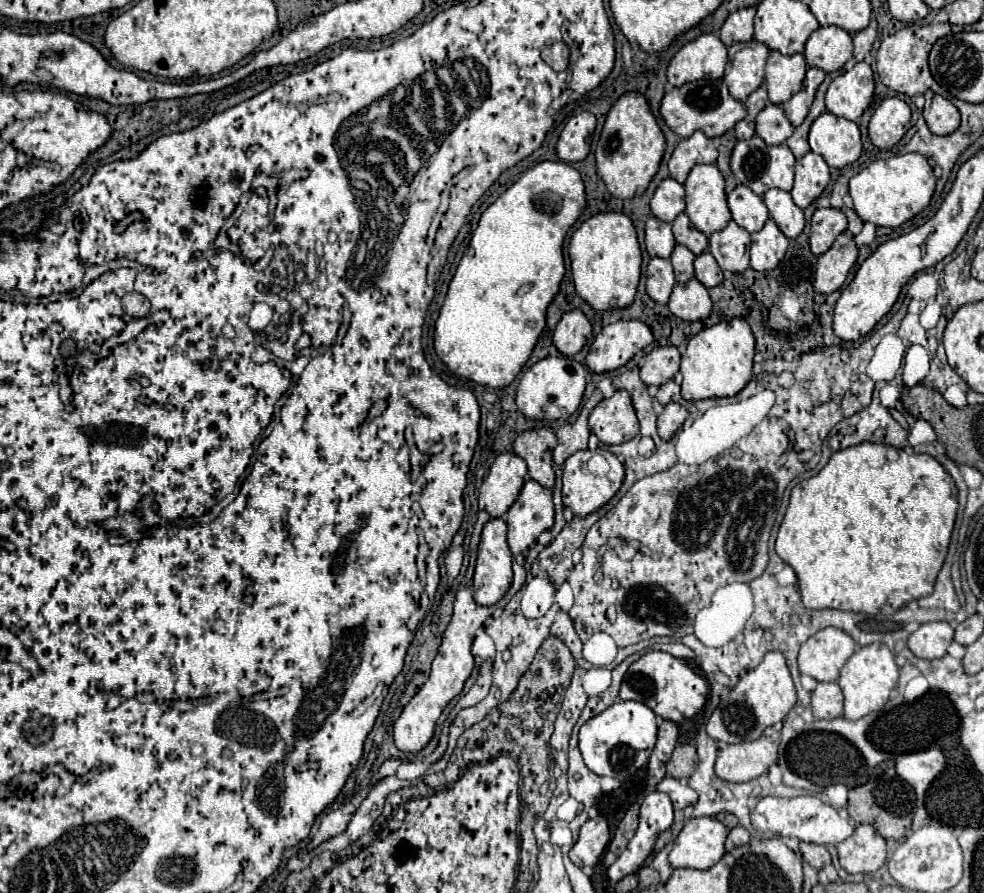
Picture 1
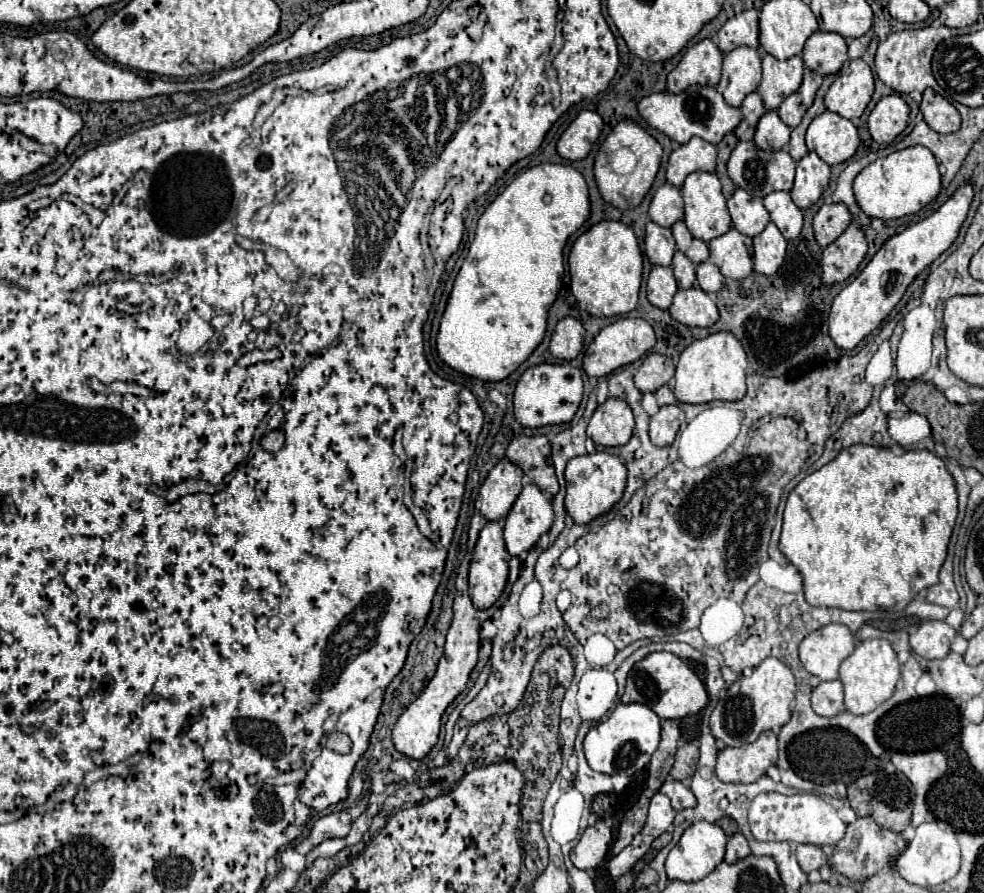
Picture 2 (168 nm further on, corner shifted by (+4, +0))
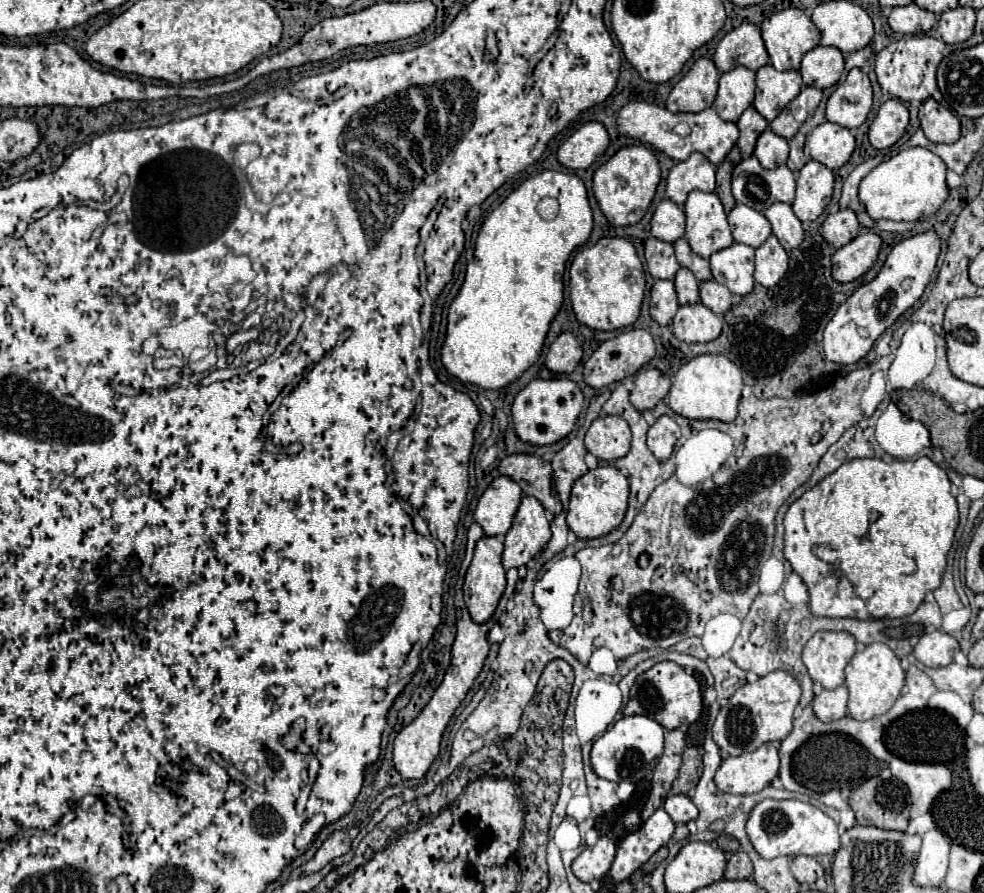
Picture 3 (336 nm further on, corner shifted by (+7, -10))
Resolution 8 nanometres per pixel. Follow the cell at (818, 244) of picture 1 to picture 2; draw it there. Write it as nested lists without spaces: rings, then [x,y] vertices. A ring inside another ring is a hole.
[[[824,204],[814,216],[814,236],[820,248],[832,244],[852,222],[852,216],[844,204]]]

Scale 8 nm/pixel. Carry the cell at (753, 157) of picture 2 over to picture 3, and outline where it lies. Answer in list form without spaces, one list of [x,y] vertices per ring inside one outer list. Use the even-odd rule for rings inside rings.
[[[749,156],[733,170],[733,196],[739,204],[757,212],[765,212],[775,202],[793,204],[793,172],[785,164],[775,170],[765,170],[755,156]]]

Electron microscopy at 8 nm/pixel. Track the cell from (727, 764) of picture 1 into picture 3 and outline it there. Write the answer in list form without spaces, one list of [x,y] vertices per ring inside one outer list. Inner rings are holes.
[[[765,742],[755,752],[729,756],[715,774],[715,784],[727,794],[761,792],[779,772],[779,748],[775,742]]]

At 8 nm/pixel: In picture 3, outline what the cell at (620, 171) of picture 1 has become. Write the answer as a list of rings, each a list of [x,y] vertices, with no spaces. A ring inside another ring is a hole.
[[[623,146],[607,164],[603,164],[593,176],[593,194],[613,226],[637,224],[649,210],[657,184],[661,180],[659,162],[645,146]]]

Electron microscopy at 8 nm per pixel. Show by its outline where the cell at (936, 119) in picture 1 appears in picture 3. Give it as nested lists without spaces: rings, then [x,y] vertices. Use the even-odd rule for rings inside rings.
[[[929,98],[921,104],[919,120],[921,120],[921,128],[923,128],[925,136],[931,142],[951,144],[951,142],[957,142],[961,136],[959,118],[951,110],[947,110],[939,102],[935,102],[933,98]]]

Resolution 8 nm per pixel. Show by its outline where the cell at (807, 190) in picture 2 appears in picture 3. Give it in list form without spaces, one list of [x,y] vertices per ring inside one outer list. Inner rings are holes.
[[[807,162],[797,178],[797,198],[793,212],[801,222],[813,222],[823,214],[833,196],[833,170],[821,162]]]

